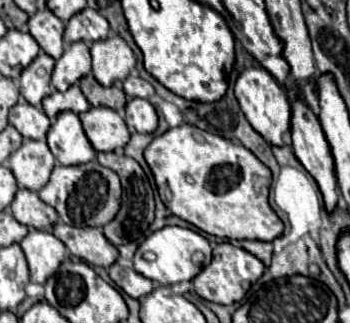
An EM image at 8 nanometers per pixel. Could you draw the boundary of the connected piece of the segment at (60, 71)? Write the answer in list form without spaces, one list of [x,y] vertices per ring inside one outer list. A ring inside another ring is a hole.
[[[75,41],[65,47],[65,53],[57,59],[51,83],[55,89],[65,91],[69,85],[79,83],[91,71],[91,53],[85,41]]]

